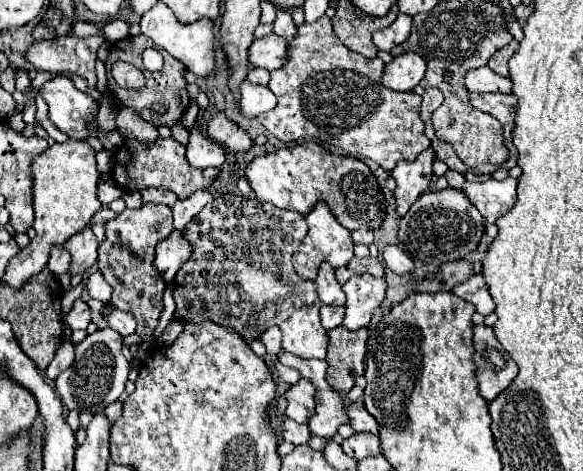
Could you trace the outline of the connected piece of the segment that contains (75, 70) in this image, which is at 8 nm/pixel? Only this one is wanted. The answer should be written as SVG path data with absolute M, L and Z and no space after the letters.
M74 34L46 40L46 42L34 42L28 46L24 58L36 68L36 70L48 70L54 74L78 74L86 78L88 87L96 89L96 72L94 72L94 60L98 48L106 42L102 34L90 36L90 38L78 38Z

